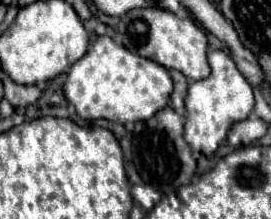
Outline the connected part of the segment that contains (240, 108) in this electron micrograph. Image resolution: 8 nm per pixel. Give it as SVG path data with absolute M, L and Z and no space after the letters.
M210 51L208 53L208 65L212 69L210 77L192 81L188 85L188 95L186 95L186 123L184 123L184 139L188 145L206 155L212 157L220 143L226 139L228 129L244 121L250 111L254 109L254 95L250 83L244 79L244 75L238 71L236 63L230 59L228 53L224 51Z

